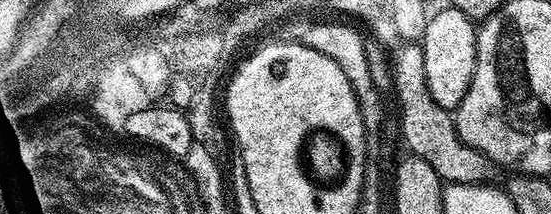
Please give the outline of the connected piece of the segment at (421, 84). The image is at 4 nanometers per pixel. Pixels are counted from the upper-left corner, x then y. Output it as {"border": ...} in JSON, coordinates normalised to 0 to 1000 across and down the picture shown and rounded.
{"border":[[[726,196],[715,224],[719,234],[710,257],[710,332],[717,346],[717,444],[724,458],[724,575],[731,589],[731,650],[739,664],[739,706],[748,724],[764,734],[786,771],[786,790],[804,841],[813,855],[868,855],[882,860],[884,836],[895,804],[891,748],[882,743],[869,706],[862,706],[848,668],[837,664],[833,626],[826,598],[826,565],[820,523],[809,500],[793,491],[779,435],[779,379],[771,360],[771,266],[768,262],[766,215],[759,196]]]}

